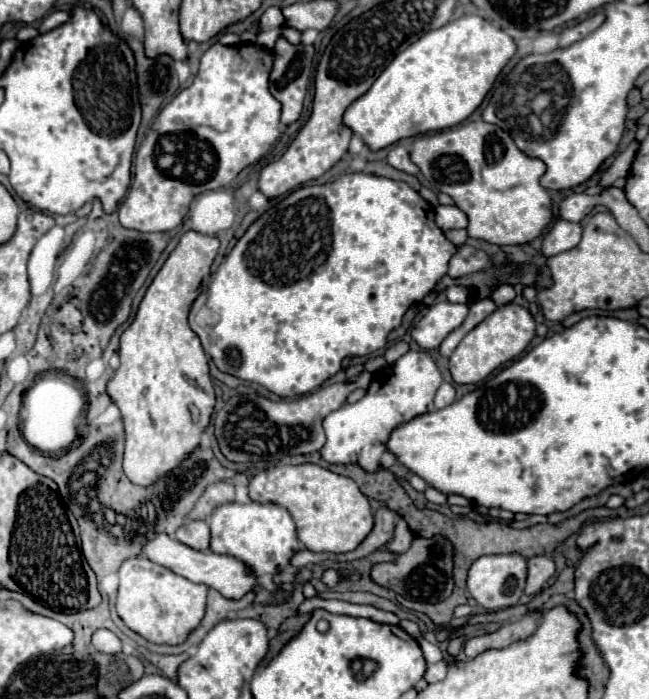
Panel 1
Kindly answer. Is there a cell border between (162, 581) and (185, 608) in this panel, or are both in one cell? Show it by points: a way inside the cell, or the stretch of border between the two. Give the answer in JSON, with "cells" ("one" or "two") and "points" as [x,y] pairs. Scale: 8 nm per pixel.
{"cells":"one","points":[[171,595]]}

